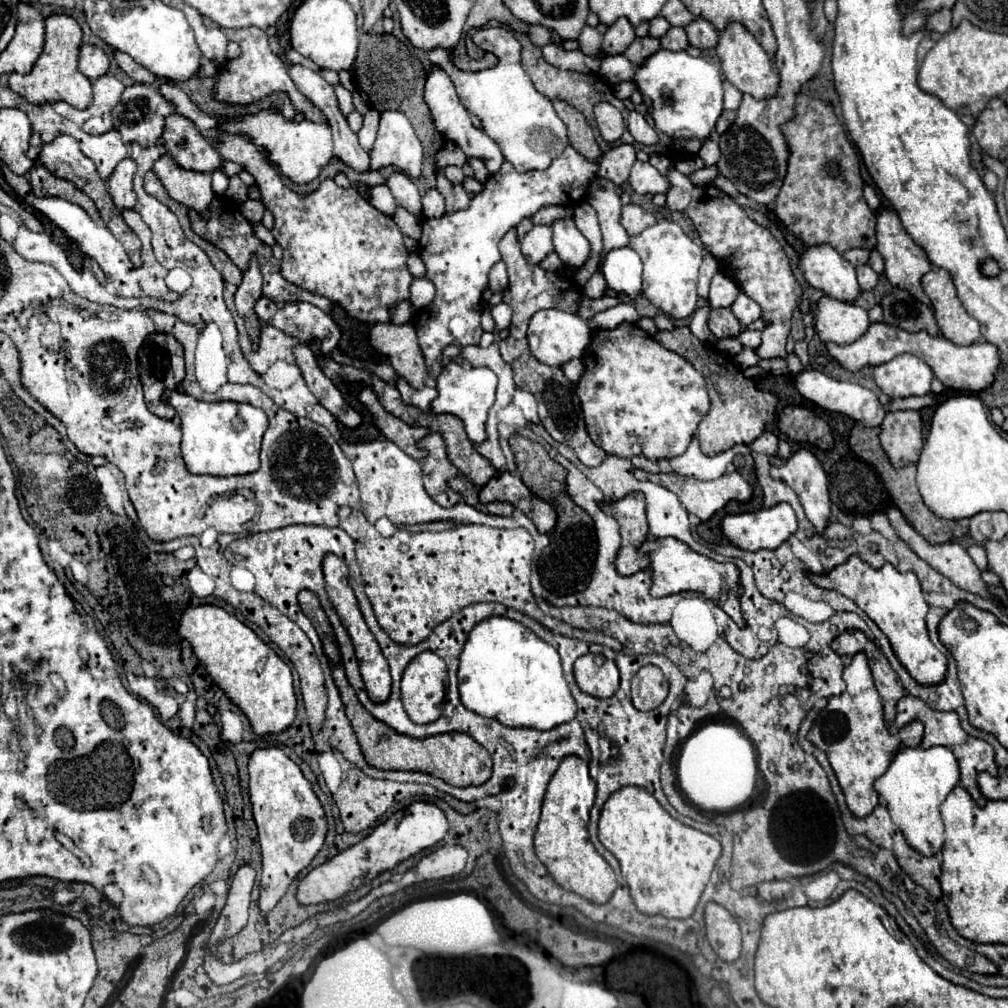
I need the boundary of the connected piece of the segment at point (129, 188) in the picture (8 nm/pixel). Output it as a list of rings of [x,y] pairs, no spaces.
[[[123,158],[113,174],[109,176],[109,194],[115,202],[115,206],[119,210],[127,210],[127,208],[133,208],[137,198],[135,198],[135,192],[133,192],[133,174],[137,170],[137,164],[135,160],[131,158]]]

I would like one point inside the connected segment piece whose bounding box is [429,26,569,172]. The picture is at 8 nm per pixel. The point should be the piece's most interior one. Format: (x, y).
(524, 124)

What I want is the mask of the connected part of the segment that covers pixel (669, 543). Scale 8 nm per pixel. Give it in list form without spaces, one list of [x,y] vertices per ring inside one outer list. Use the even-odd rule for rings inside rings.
[[[675,538],[649,540],[647,548],[651,548],[649,556],[651,556],[651,568],[653,568],[653,586],[651,586],[653,596],[661,598],[677,592],[699,592],[699,594],[705,594],[705,598],[713,600],[717,606],[721,606],[739,626],[743,626],[743,616],[739,608],[739,568],[733,562],[727,562],[727,564],[715,562],[699,552],[693,552],[687,544]]]

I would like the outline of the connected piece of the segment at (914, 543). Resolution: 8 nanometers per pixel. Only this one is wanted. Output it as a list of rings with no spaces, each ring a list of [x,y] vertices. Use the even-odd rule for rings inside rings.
[[[895,506],[887,508],[887,516],[889,516],[893,528],[897,528],[897,534],[899,534],[927,564],[931,564],[937,572],[941,572],[941,574],[947,576],[955,586],[959,586],[959,588],[963,588],[963,590],[967,590],[967,592],[977,592],[977,594],[981,594],[981,596],[989,596],[989,598],[991,598],[991,594],[989,594],[989,590],[987,590],[987,584],[981,580],[981,572],[977,570],[975,562],[971,560],[971,556],[967,554],[967,550],[965,550],[963,546],[959,546],[959,544],[935,544],[935,546],[933,546],[933,544],[929,544],[921,534],[917,534],[917,532],[905,522],[903,514],[901,514]]]

